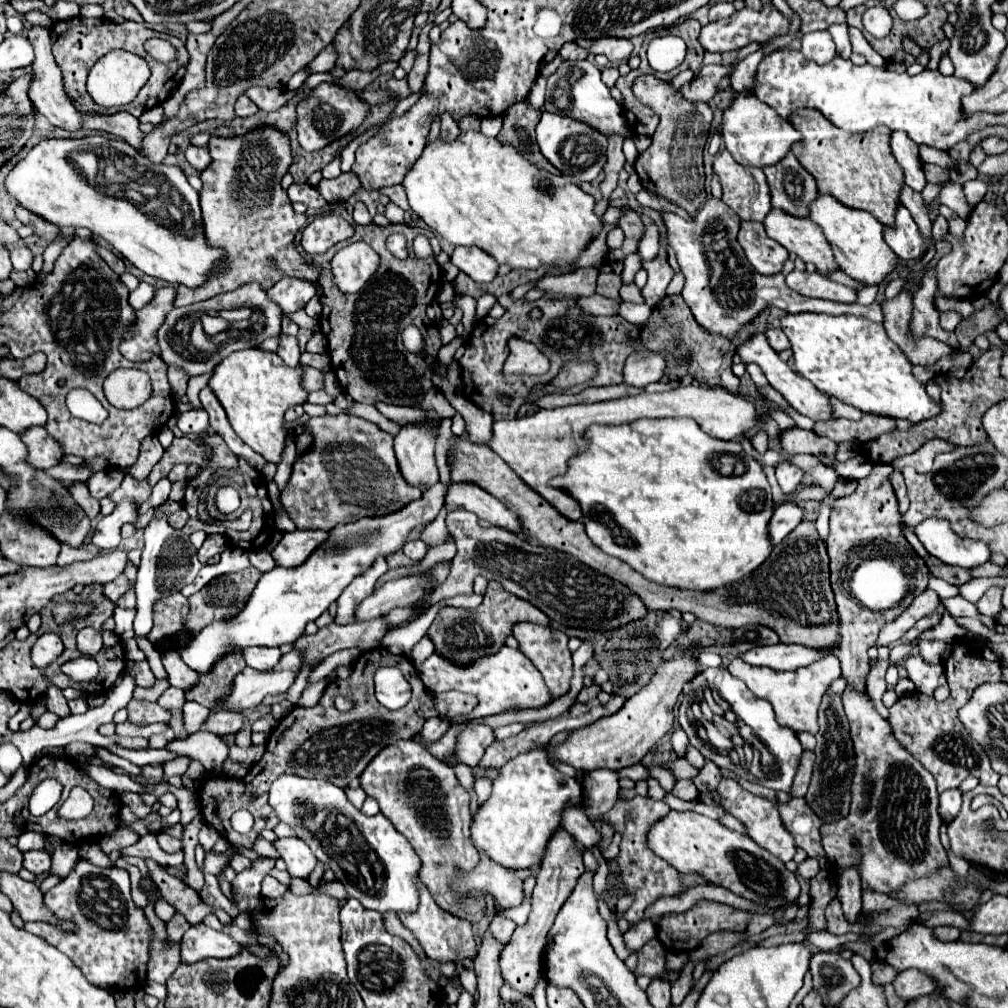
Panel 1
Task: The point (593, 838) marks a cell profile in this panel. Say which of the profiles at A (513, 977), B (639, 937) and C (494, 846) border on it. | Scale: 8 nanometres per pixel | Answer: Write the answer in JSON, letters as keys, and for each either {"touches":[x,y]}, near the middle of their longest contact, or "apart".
{"A":{"touches":[567,831]},"B":"apart","C":{"touches":[565,809]}}

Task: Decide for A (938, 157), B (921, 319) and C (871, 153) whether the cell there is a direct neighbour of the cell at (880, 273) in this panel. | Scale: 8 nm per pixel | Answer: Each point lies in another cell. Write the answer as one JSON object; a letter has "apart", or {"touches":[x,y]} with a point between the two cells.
{"A":"apart","B":"apart","C":{"touches":[852,207]}}

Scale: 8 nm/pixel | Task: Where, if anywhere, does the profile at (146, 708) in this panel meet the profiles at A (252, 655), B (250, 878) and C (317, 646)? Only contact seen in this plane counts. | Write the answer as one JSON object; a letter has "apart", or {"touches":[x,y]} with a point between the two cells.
{"A":"apart","B":"apart","C":"apart"}

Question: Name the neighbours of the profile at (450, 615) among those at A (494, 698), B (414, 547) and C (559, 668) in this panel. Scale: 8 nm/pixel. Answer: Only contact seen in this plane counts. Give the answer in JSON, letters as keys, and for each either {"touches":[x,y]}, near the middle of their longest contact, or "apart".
{"A":{"touches":[467,664]},"B":"apart","C":{"touches":[532,623]}}

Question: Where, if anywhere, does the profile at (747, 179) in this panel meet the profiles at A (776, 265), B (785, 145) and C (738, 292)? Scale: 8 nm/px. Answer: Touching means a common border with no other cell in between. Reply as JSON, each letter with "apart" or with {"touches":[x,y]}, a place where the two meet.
{"A":{"touches":[753,220]},"B":{"touches":[738,162]},"C":{"touches":[732,209]}}

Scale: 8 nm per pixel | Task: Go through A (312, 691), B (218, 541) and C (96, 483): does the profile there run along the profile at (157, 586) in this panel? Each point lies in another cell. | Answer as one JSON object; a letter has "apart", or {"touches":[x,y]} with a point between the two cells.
{"A":"apart","B":{"touches":[198,558]},"C":"apart"}

